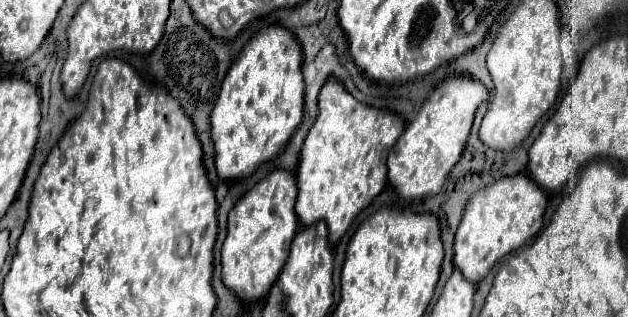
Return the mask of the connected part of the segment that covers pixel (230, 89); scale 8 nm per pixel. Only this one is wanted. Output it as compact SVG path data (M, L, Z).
M273 25L255 33L229 67L211 113L215 165L221 179L249 177L263 161L273 159L289 141L303 117L301 45L291 31Z

